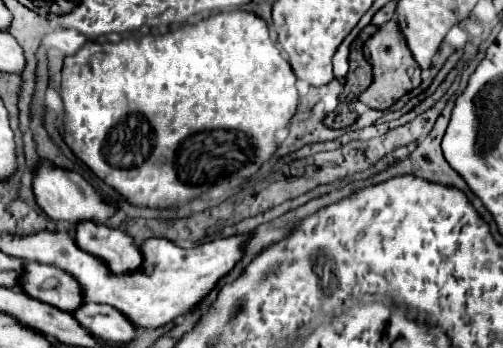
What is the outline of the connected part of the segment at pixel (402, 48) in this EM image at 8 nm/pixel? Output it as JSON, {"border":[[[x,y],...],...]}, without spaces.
{"border":[[[392,19],[388,23],[384,23],[368,41],[364,47],[366,59],[372,65],[372,73],[374,73],[374,81],[372,85],[358,97],[362,103],[366,103],[372,109],[388,109],[392,103],[396,103],[402,95],[410,93],[414,87],[420,85],[420,67],[414,61],[406,39],[398,27],[398,23]]]}

